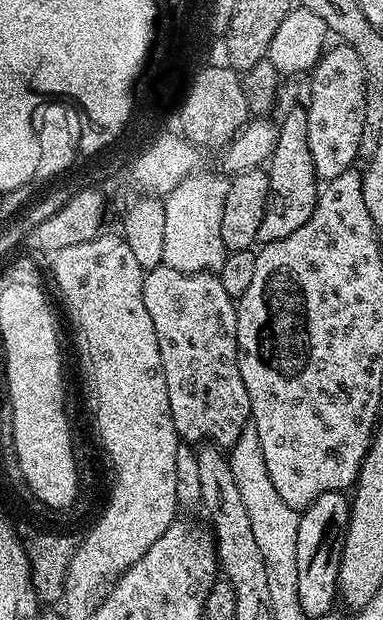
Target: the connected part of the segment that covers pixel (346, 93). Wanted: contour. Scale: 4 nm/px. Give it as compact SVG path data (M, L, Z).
M330 46L312 72L307 102L307 143L318 180L328 181L350 170L358 162L363 137L364 97L366 96L363 61L353 47Z

